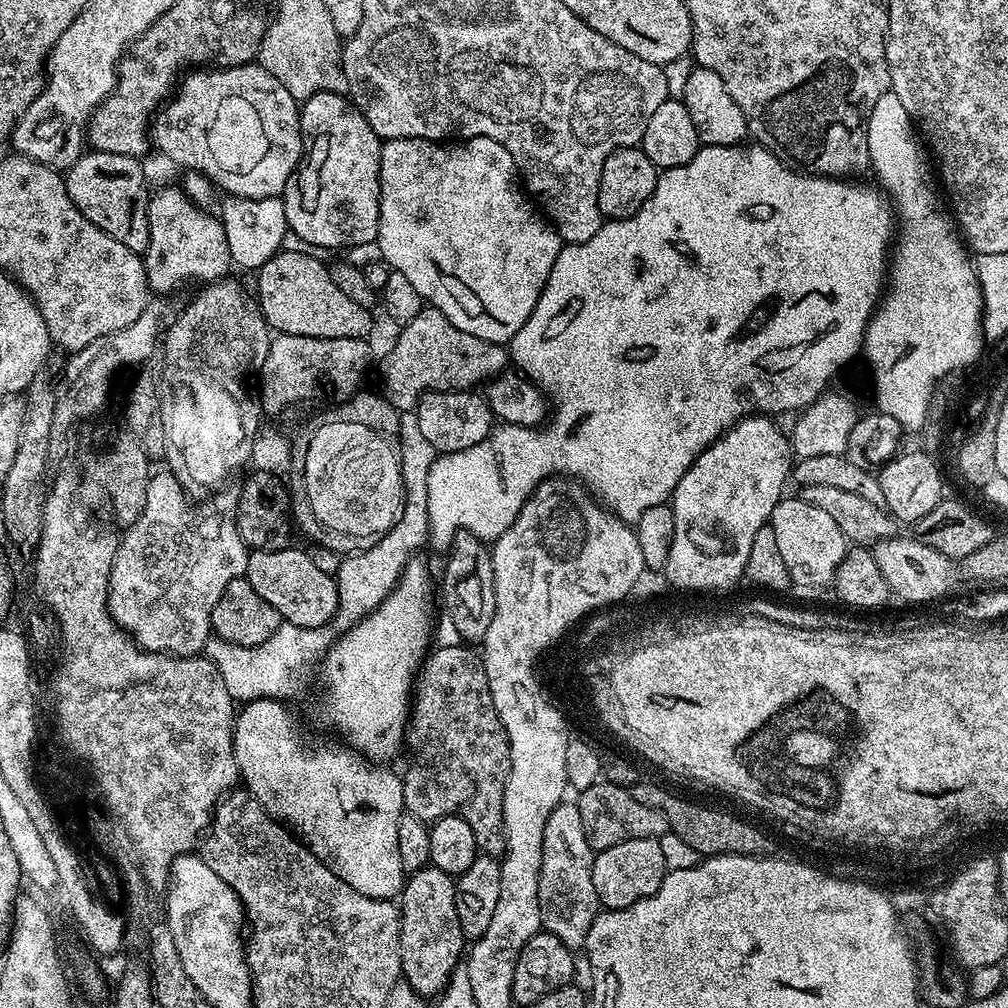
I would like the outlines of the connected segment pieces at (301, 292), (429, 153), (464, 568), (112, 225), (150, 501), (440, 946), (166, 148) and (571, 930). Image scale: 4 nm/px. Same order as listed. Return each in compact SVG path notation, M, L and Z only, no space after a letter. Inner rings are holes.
M279 251L269 258L255 273L256 292L260 312L268 323L269 329L276 334L298 334L310 338L358 338L365 339L372 328L372 312L358 306L347 294L342 294L338 286L334 286L331 267L323 264L319 255L307 256L301 252Z
M475 136L459 142L437 142L418 138L394 138L385 140L380 146L380 234L378 249L383 263L389 269L404 275L418 290L420 297L431 307L437 308L458 330L466 330L466 334L474 334L474 338L482 338L486 342L507 345L522 330L522 326L530 318L538 298L544 293L546 282L550 278L550 270L554 270L554 258L558 258L562 241L555 227L542 215L541 209L530 199L522 187L522 181L516 171L516 163L506 150L494 138Z
M459 531L446 555L448 561L444 564L444 581L440 584L440 596L444 599L443 615L454 622L461 641L483 641L486 630L490 630L490 622L494 622L494 570L489 545L474 538L474 534Z
M95 150L85 151L67 165L64 185L70 196L70 202L94 226L106 230L110 238L118 238L122 246L132 252L143 253L150 242L148 225L148 198L150 187L144 181L144 168L135 156L110 154Z
M163 470L156 477L147 481L144 492L144 509L135 517L134 522L127 525L126 531L120 537L120 545L116 547L116 557L112 563L110 576L108 578L108 613L112 615L112 621L119 628L124 629L137 644L146 652L167 652L169 656L199 656L203 653L204 643L210 639L212 632L212 611L218 602L218 598L222 598L222 590L226 590L226 586L232 580L239 580L248 571L248 553L249 547L244 544L243 538L239 536L236 529L236 520L233 512L236 511L237 493L217 491L209 498L205 504L192 505L187 500L185 489L181 488L180 483L172 477L171 471Z
M419 868L405 879L404 891L398 897L398 907L400 971L403 979L420 996L434 998L447 988L466 948L466 937L460 929L456 909L456 881L453 876L437 868Z
M259 62L233 68L189 71L179 81L171 99L152 117L150 140L166 159L181 164L184 170L201 172L224 194L251 200L280 196L304 155L300 104L290 90L286 90L286 86L282 86L282 82L278 82L278 78L274 78L274 74L266 71Z
M560 803L552 811L550 818L546 818L546 834L542 834L542 870L538 878L538 902L543 931L562 938L567 948L573 950L584 948L586 938L590 934L590 926L594 926L594 918L602 910L600 899L594 890L593 855L582 830L582 814L578 814L575 803Z

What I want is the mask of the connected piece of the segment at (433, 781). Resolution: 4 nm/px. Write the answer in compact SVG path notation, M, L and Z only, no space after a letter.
M463 643L433 647L417 671L406 725L406 752L408 748L412 757L408 769L402 772L404 812L425 822L441 820L444 816L463 818L470 830L474 830L477 849L485 856L499 857L504 850L502 798L510 770L510 746L498 710L494 710L481 657L468 648L471 647Z

